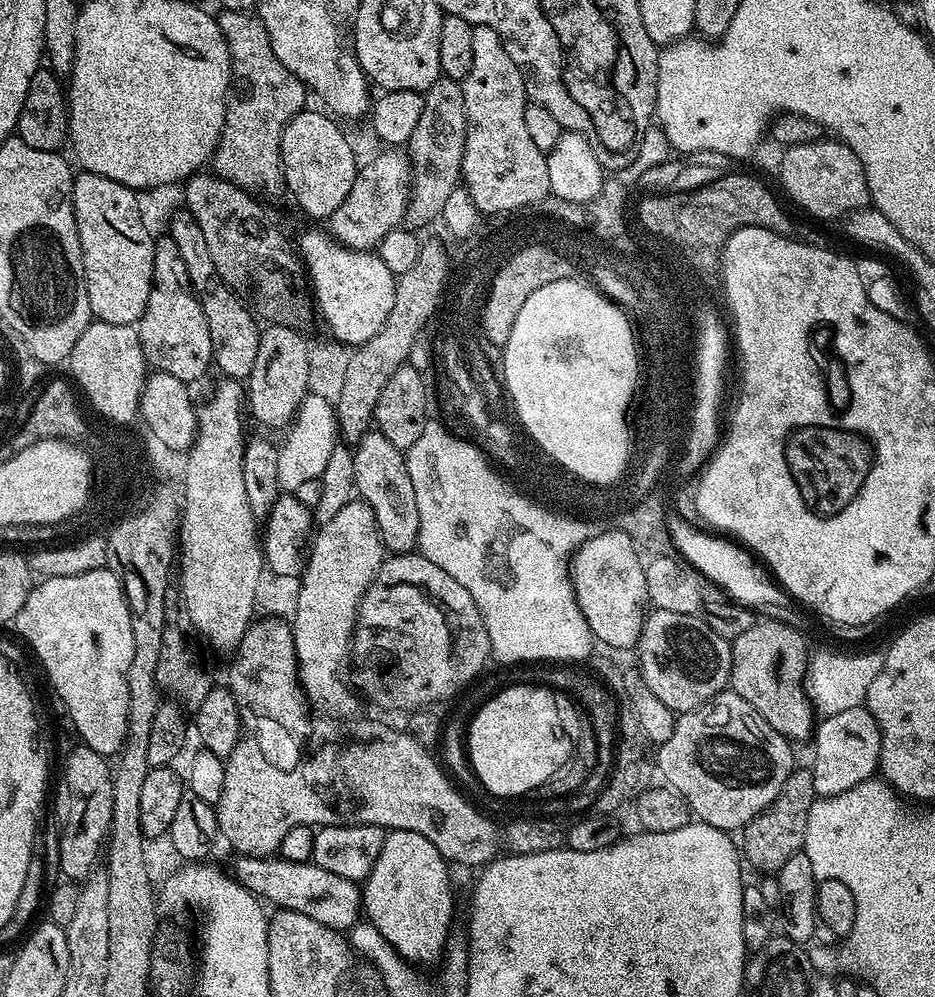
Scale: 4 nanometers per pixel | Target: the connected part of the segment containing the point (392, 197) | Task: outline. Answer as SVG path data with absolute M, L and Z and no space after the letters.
M396 146L380 151L384 152L378 153L365 168L363 165L357 171L350 194L346 194L342 206L338 206L338 210L334 210L334 214L326 220L332 239L356 252L367 252L373 246L379 246L382 238L401 227L408 215L411 187L408 153Z

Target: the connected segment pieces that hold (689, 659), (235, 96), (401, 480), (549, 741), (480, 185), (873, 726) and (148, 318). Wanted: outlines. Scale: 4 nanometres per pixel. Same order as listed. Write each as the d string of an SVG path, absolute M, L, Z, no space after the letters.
M660 608L649 611L634 655L646 686L677 714L701 708L730 684L732 645L719 637L699 615L671 613Z
M252 12L215 13L218 30L222 30L222 38L226 38L230 58L232 59L232 87L228 103L224 110L224 129L220 135L220 144L214 153L215 175L229 180L234 186L252 193L257 198L264 196L285 195L284 168L280 164L280 143L286 126L299 112L305 111L304 83L278 62L278 54L274 54L274 46L270 46L270 34L266 34L266 26L259 16Z
M369 430L363 440L355 445L352 457L356 492L359 499L365 500L370 510L374 510L385 549L392 554L413 551L420 539L420 519L418 502L414 498L414 482L410 482L405 453L392 445L379 430Z
M513 683L493 700L485 699L466 728L466 751L471 771L476 771L480 784L496 796L520 796L523 792L543 789L567 765L572 754L572 743L560 716L561 705L556 704L553 689L547 686Z
M490 26L473 27L474 62L462 81L466 136L460 175L462 187L480 208L525 208L551 193L545 152L534 146L525 125L526 85L519 66L506 54L502 38Z
M867 707L842 710L842 714L823 717L814 728L815 744L816 764L811 765L811 770L817 797L837 796L877 775L880 766L880 731L878 730L878 722L874 722Z
M157 235L154 246L154 268L152 270L152 289L146 302L146 310L140 315L138 331L140 345L144 351L144 358L155 371L174 374L182 383L192 386L195 380L200 380L213 367L212 343L210 342L210 326L206 326L206 314L200 305L197 289L192 289L194 277L188 273L186 261L170 235Z

